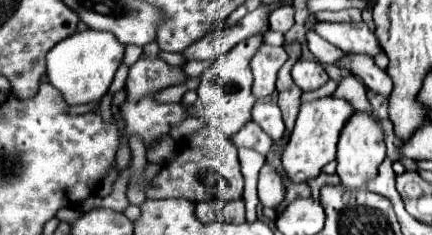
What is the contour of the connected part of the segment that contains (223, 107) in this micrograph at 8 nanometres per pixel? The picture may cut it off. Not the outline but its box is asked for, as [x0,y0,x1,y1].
[196,33,264,137]

